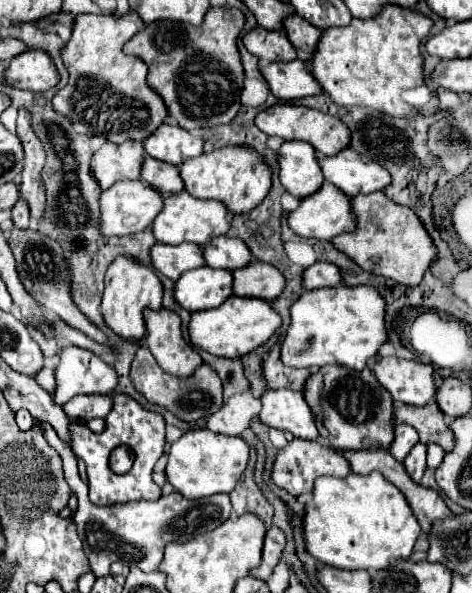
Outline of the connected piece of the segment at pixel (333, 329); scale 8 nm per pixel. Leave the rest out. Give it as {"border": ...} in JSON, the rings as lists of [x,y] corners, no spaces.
{"border":[[[324,287],[304,291],[290,307],[290,327],[282,341],[280,359],[288,367],[344,365],[362,371],[386,339],[384,301],[374,287]]]}

